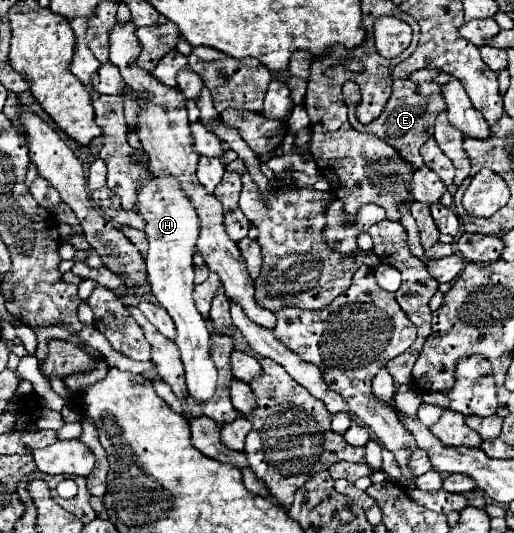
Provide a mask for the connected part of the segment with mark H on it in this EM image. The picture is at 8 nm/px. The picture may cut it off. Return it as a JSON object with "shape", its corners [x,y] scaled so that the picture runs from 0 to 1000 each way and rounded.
{"shape":[[[274,325],[263,343],[263,355],[267,355],[267,403],[286,422],[282,437],[290,452],[290,475],[282,490],[290,512],[290,535],[309,572],[333,591],[333,598],[344,610],[340,647],[348,651],[360,685],[364,730],[387,756],[399,756],[418,737],[422,696],[407,666],[403,610],[375,568],[375,538],[379,538],[375,478],[387,445],[387,426],[391,426],[387,407],[372,373],[356,358],[352,343],[333,325],[317,325],[317,328]]]}

